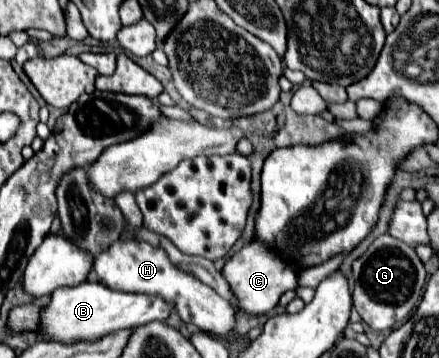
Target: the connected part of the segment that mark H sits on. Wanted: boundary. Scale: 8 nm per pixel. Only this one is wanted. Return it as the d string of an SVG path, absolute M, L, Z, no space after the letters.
M134 239L116 241L94 259L94 271L98 275L98 281L114 291L160 295L168 303L174 303L176 313L182 317L182 321L194 323L208 335L226 337L234 331L236 309L226 303L212 287L202 285L200 279L178 271L178 267L174 267L166 253L162 253L158 247L152 247L148 243L134 243Z

